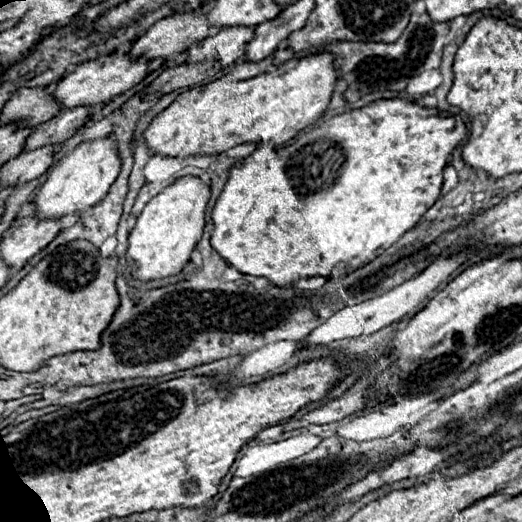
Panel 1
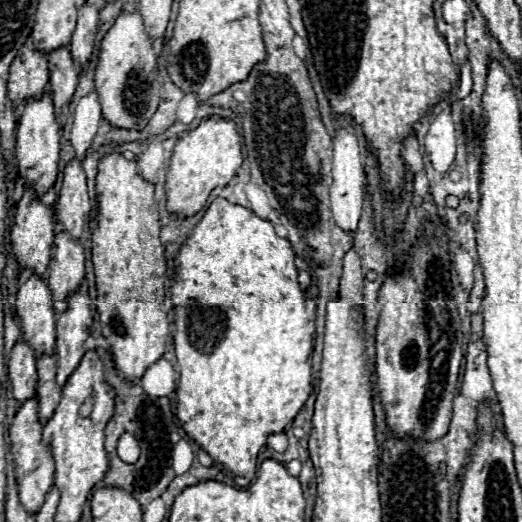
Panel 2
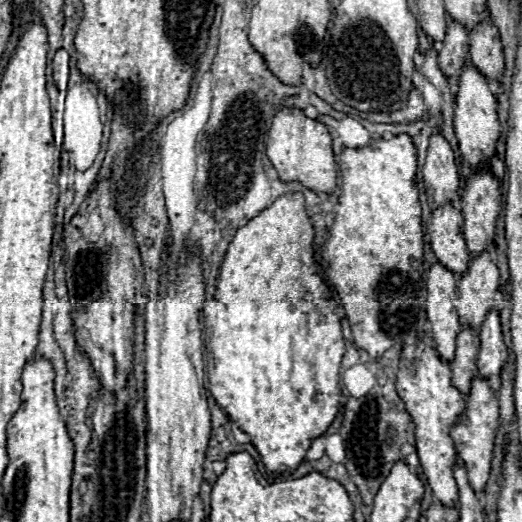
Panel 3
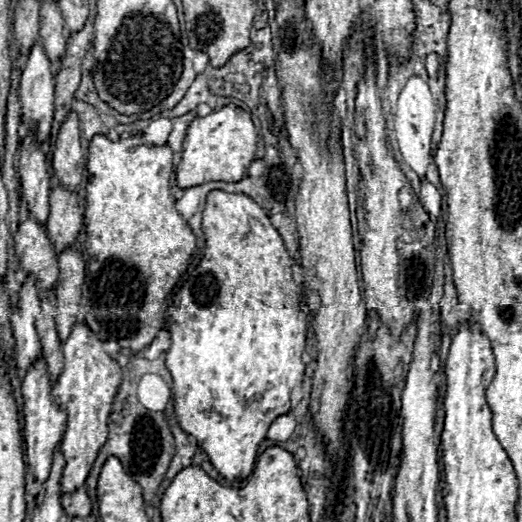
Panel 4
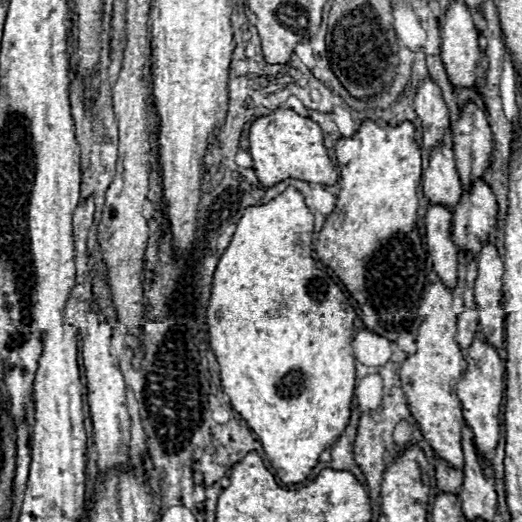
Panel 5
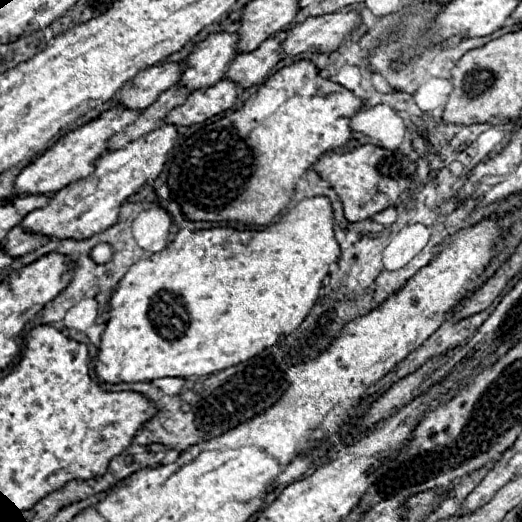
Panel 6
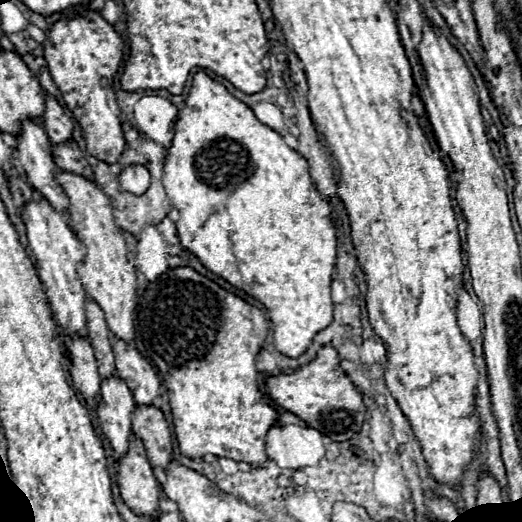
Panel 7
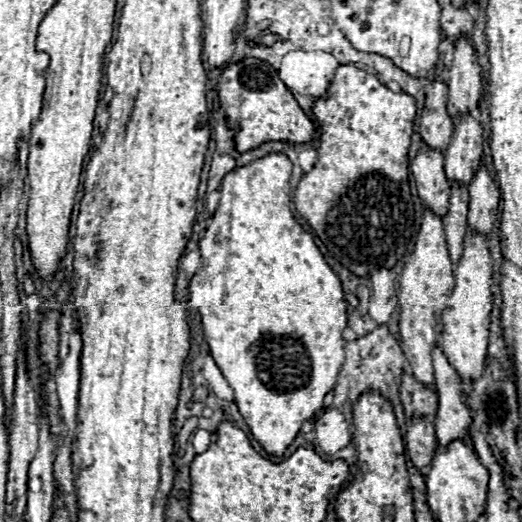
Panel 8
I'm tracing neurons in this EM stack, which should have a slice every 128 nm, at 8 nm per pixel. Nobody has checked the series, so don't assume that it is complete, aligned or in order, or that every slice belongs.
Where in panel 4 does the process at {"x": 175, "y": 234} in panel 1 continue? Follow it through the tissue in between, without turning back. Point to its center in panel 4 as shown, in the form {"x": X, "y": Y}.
{"x": 219, "y": 148}

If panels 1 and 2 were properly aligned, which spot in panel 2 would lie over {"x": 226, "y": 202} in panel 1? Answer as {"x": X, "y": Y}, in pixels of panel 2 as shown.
{"x": 195, "y": 240}

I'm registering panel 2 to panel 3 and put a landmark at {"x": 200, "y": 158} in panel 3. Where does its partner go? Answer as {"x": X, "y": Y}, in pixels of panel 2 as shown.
{"x": 321, "y": 158}

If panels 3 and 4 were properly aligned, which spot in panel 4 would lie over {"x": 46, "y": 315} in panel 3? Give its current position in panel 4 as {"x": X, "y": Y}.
{"x": 459, "y": 317}

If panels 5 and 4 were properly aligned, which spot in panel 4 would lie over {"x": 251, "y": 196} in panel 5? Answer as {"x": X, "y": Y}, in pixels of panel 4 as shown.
{"x": 266, "y": 186}

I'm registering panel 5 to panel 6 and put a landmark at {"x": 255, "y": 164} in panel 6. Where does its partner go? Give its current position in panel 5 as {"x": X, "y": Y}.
{"x": 359, "y": 222}

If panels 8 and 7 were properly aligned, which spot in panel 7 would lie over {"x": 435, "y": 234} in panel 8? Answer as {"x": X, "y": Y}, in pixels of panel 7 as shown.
{"x": 126, "y": 340}

